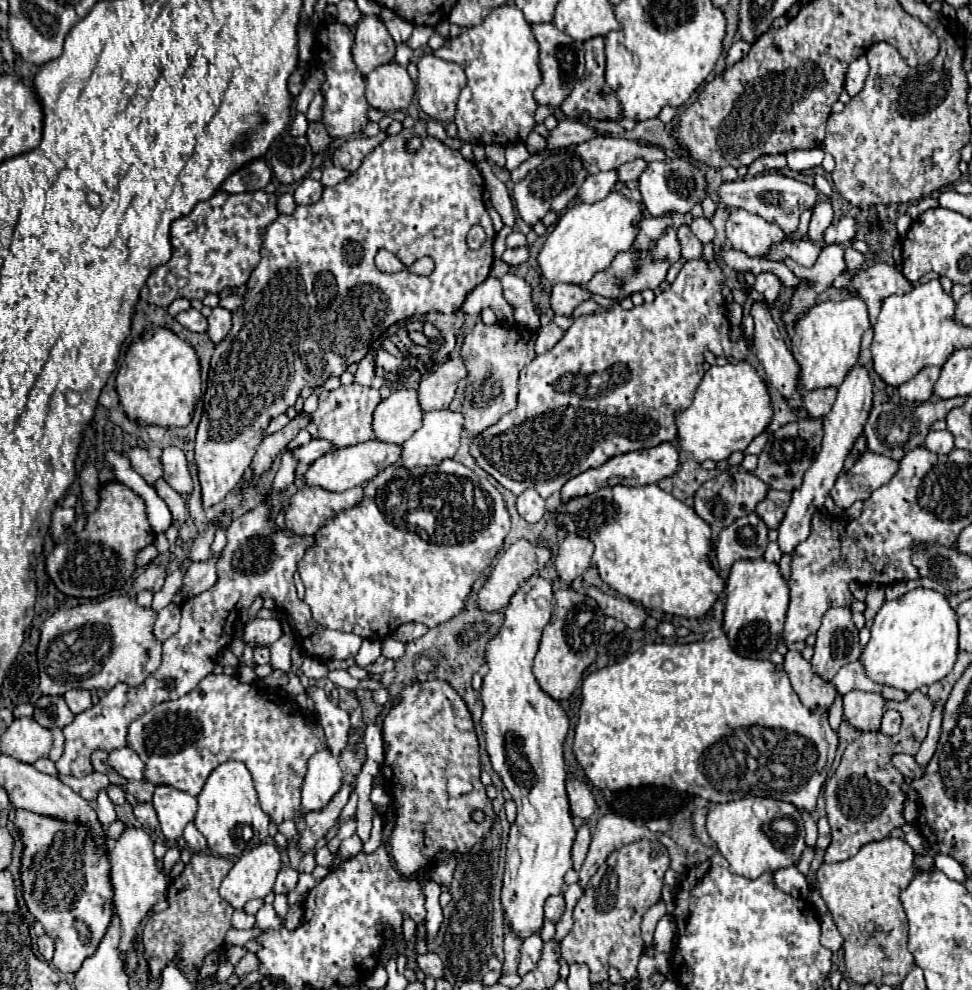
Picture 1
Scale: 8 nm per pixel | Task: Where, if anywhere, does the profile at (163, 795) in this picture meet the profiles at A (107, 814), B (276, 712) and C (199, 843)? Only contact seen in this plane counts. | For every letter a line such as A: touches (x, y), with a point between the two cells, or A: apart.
A: apart
B: touches (178, 789)
C: touches (184, 828)

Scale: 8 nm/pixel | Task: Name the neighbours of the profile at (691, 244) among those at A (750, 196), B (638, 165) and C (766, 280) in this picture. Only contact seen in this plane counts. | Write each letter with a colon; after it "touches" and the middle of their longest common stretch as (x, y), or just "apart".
A: apart
B: apart
C: apart

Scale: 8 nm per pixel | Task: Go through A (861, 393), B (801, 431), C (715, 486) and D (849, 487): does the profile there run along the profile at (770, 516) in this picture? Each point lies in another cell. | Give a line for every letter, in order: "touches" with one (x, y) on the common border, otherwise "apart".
A: touches (786, 510)
B: touches (781, 490)
C: touches (762, 500)
D: apart

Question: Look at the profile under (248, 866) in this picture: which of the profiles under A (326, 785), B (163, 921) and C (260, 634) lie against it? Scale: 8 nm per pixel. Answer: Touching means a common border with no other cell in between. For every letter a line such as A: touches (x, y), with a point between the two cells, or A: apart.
A: apart
B: touches (221, 884)
C: apart

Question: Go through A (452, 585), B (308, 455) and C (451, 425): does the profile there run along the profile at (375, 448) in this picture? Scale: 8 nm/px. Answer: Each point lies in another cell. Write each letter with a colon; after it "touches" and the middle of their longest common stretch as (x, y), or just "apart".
A: touches (379, 472)
B: touches (320, 456)
C: touches (400, 455)

